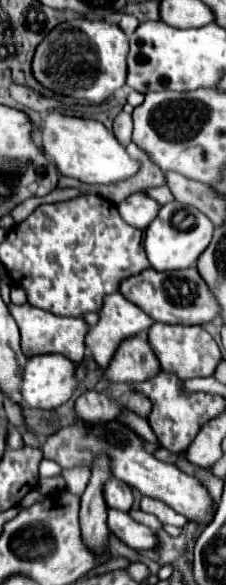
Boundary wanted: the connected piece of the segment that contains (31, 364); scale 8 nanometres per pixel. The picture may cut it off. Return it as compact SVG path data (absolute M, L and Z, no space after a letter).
M60 354L32 356L22 374L24 406L54 410L74 394L78 386L76 364Z

